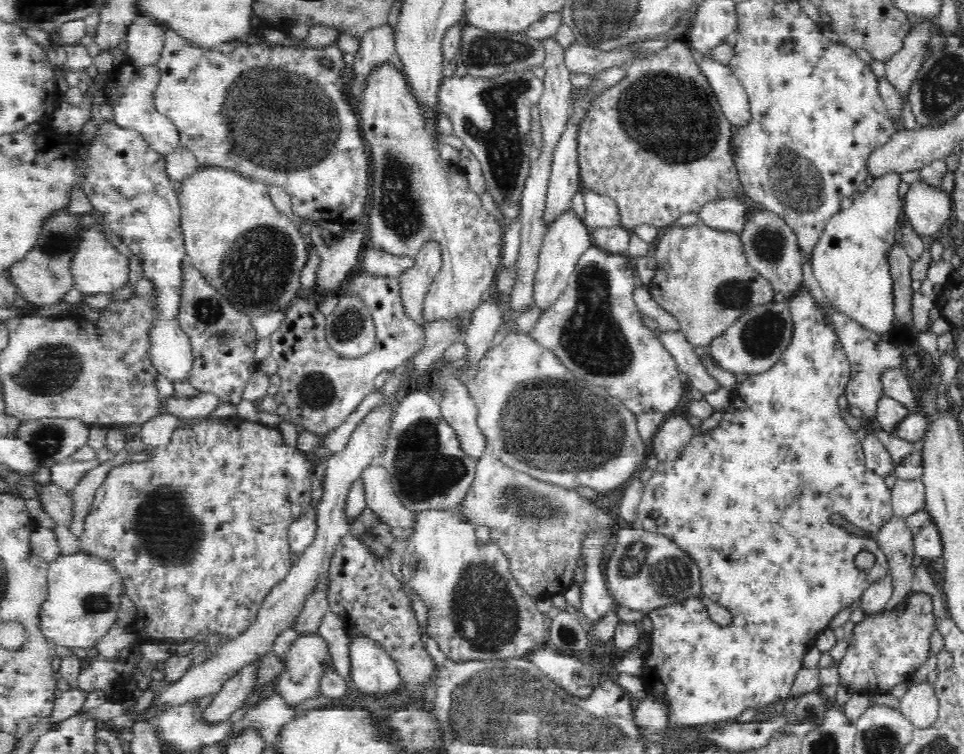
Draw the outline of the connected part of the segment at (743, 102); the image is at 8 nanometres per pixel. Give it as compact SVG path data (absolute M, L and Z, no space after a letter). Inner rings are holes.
M711 56L698 59L698 66L712 85L720 103L723 115L734 130L748 126L752 120L752 111L745 88L732 74L728 65L724 65Z

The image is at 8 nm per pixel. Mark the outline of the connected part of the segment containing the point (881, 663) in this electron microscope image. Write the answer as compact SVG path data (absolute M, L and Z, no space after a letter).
M913 588L894 610L865 615L849 634L847 654L837 659L841 685L851 692L874 694L905 682L909 674L929 658L929 636L936 631L934 617L932 595L917 588Z

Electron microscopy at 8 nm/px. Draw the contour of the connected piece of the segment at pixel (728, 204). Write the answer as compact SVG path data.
M731 199L730 201L708 202L698 212L698 224L704 225L704 227L718 233L731 233L736 235L742 232L742 228L744 228L743 216L746 214L749 206L749 203L743 203L740 205L740 203L736 202L736 199Z

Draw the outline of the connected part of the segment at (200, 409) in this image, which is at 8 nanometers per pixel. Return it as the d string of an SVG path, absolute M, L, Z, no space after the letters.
M207 392L198 394L196 398L167 398L164 397L166 413L179 416L181 419L200 419L206 416L219 402L217 398Z

